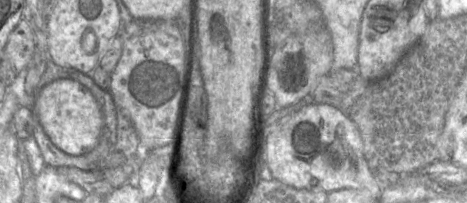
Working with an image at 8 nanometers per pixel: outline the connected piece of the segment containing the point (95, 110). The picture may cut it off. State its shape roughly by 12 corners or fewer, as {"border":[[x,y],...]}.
{"border":[[58,79],[36,115],[70,155],[98,144],[102,114],[91,92]]}

